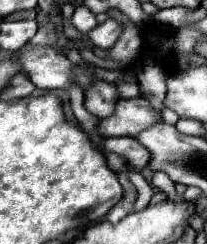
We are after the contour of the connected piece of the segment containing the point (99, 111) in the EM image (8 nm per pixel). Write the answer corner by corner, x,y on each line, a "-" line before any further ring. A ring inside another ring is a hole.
93,81
87,89
85,89
85,109
95,115
95,117
109,117
115,111
115,103
117,103
119,95
113,83
105,83
105,81

